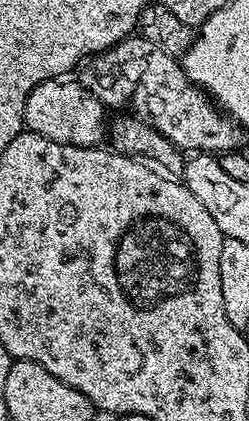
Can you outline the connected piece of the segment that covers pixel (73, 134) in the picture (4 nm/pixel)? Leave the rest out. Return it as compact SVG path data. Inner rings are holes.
M52 78L36 86L31 96L27 96L25 130L47 136L47 140L55 140L55 144L100 147L107 138L107 107L80 81L65 81L69 80Z

